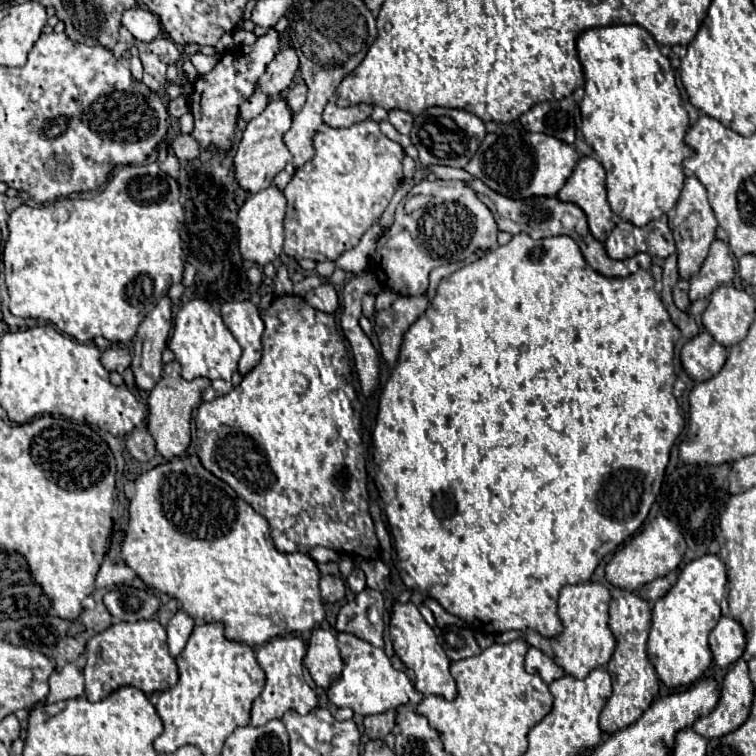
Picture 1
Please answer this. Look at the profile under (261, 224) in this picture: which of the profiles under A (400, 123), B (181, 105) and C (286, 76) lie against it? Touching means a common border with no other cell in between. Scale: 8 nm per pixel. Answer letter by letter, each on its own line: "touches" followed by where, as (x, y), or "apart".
A: apart
B: apart
C: apart

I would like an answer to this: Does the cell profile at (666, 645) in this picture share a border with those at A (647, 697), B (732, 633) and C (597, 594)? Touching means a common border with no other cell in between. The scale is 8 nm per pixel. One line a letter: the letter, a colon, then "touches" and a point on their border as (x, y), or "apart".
A: touches (647, 648)
B: touches (708, 641)
C: apart

